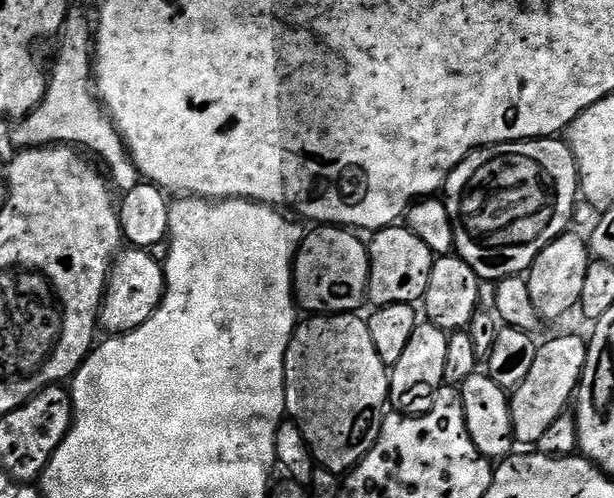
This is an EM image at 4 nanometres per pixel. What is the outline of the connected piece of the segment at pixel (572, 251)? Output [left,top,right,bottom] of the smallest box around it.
[526,232,593,322]

